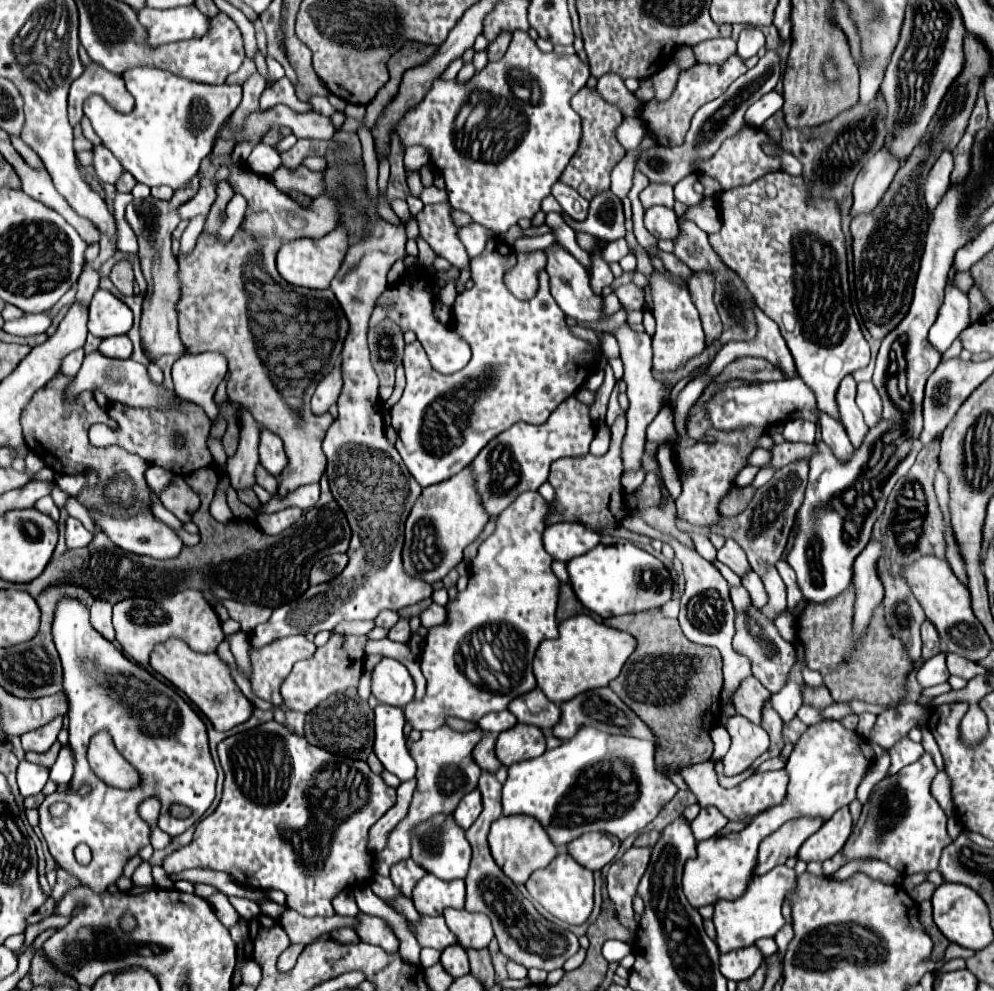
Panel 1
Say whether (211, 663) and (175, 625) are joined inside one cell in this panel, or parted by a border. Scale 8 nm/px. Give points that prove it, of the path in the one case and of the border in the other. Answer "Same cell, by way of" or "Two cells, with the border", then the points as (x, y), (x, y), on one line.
Two cells, with the border (150, 665), (150, 657), (157, 644), (165, 643), (170, 639), (183, 640), (183, 642), (189, 645), (191, 650), (198, 653), (216, 653)

